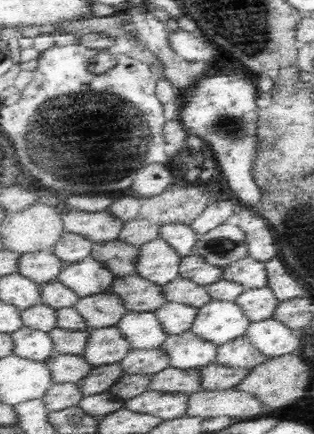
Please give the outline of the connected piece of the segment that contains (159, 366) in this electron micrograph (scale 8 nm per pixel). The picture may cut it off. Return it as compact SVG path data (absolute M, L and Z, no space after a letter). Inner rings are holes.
M134 349L122 361L124 373L134 375L156 375L170 366L170 356L164 349Z

